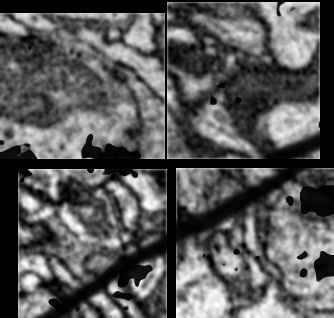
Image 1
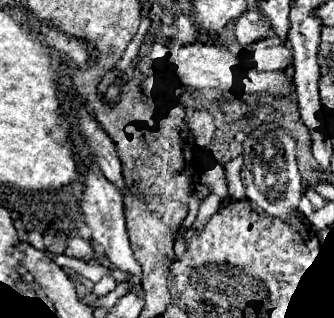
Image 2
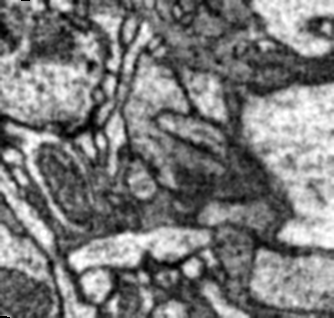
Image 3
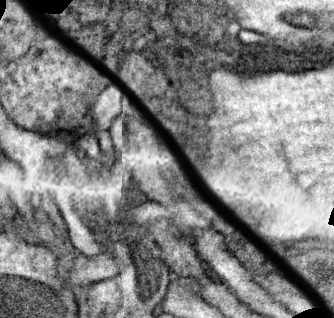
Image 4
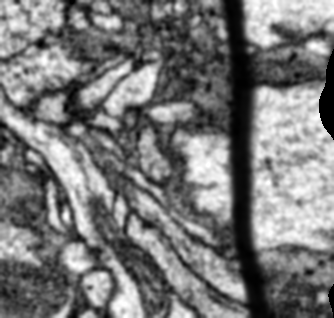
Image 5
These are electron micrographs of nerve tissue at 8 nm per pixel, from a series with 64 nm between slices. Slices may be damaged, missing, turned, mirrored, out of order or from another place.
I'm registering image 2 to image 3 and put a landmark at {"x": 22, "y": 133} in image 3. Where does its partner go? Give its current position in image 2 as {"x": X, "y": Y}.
{"x": 291, "y": 224}

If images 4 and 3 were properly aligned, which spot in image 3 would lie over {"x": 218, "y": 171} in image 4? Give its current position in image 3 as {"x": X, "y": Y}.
{"x": 239, "y": 174}

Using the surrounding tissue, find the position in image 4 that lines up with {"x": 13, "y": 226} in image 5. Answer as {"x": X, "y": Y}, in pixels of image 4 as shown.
{"x": 6, "y": 240}

